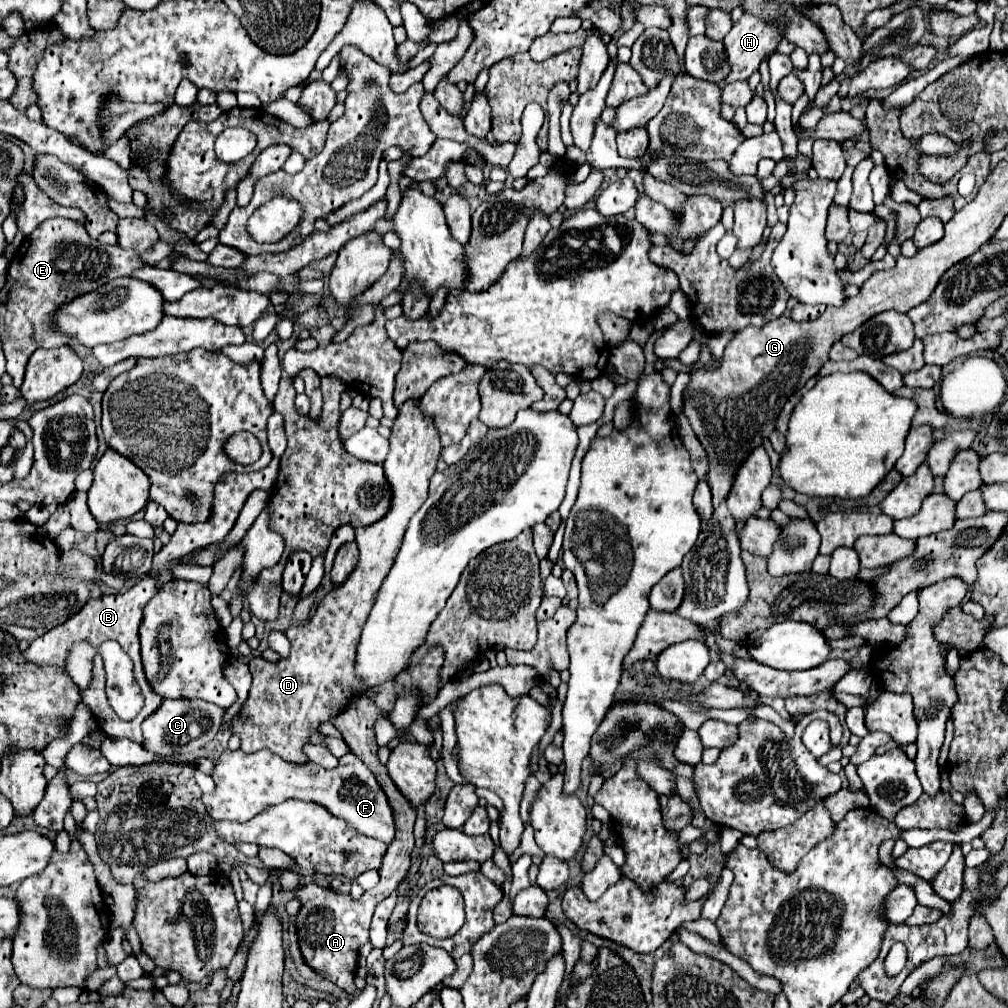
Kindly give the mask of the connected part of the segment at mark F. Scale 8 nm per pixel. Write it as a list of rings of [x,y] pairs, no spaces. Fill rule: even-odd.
[[[225,749],[219,763],[215,765],[213,781],[215,791],[201,797],[211,819],[245,823],[273,805],[279,805],[287,799],[301,799],[325,807],[329,813],[345,819],[349,827],[357,829],[367,837],[375,837],[383,843],[389,843],[395,837],[393,813],[387,797],[377,785],[373,773],[369,773],[367,765],[353,753],[343,755],[339,759],[339,765],[327,771],[311,761],[301,765],[287,763],[281,757],[273,755],[269,749],[261,749],[255,753],[245,753],[243,749]]]

